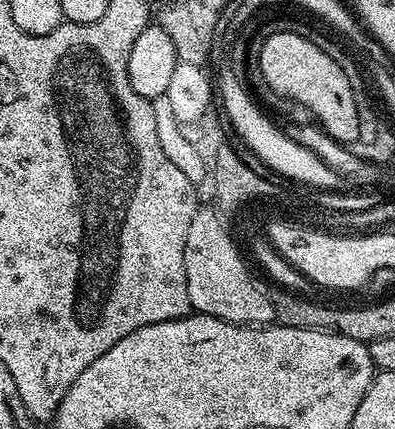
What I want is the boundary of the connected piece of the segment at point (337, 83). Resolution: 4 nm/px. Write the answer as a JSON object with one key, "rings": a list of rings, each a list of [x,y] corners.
{"rings":[[[292,32],[266,36],[260,53],[259,69],[261,76],[277,94],[302,107],[337,142],[352,145],[359,140],[358,109],[354,105],[354,93],[350,93],[350,82],[342,73],[341,66],[328,53],[322,53],[314,39]]]}

